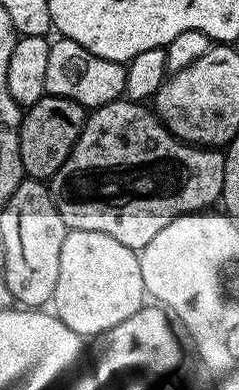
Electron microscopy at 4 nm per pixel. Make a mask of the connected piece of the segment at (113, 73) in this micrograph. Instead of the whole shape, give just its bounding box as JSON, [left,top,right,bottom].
[45,37,128,108]

